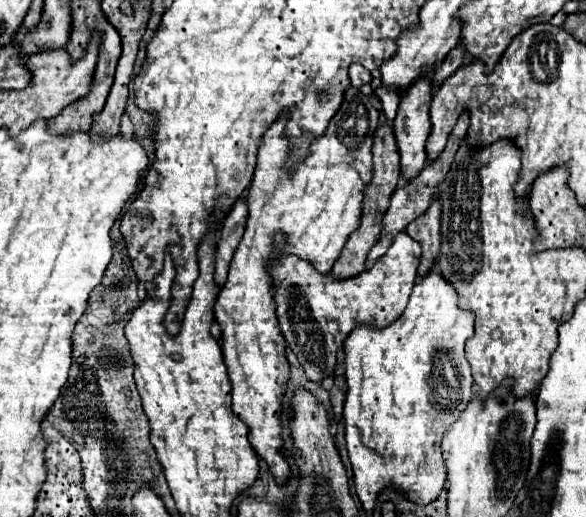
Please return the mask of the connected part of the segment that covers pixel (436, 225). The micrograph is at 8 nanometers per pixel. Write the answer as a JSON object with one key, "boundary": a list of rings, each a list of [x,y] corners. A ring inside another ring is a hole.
{"boundary":[[[432,201],[428,211],[412,221],[406,229],[406,233],[422,245],[422,259],[418,267],[418,277],[424,277],[428,269],[432,269],[432,261],[436,261],[438,251],[440,251],[440,215],[442,215],[442,205],[440,201]]]}

